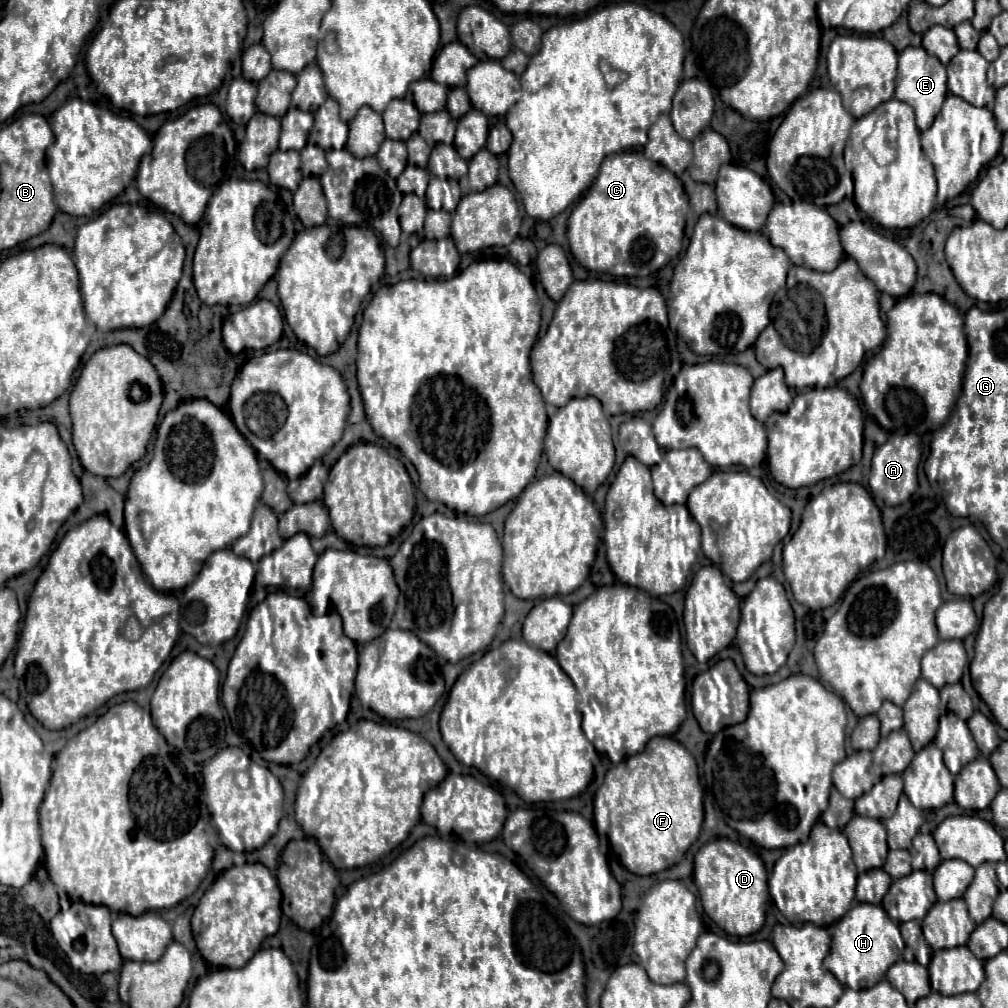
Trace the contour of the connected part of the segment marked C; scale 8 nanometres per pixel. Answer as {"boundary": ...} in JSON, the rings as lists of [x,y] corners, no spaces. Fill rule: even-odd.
{"boundary":[[[632,149],[622,151],[622,154],[610,154],[604,158],[590,192],[574,206],[568,218],[568,244],[574,258],[592,272],[608,272],[612,276],[648,276],[680,254],[686,212],[688,196],[682,182],[678,182],[668,168]]]}

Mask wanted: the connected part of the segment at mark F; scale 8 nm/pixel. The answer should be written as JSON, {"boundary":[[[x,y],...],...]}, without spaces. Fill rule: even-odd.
{"boundary":[[[668,736],[652,738],[646,744],[644,752],[622,760],[618,766],[606,772],[606,780],[594,797],[593,816],[598,835],[602,836],[602,840],[608,838],[609,845],[618,854],[620,862],[632,874],[648,876],[678,864],[684,852],[696,842],[704,820],[702,788],[696,760],[678,740]]]}

